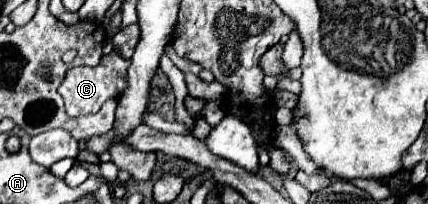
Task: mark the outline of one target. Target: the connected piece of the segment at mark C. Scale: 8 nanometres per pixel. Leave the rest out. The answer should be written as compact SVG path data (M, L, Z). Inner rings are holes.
M114 48L110 54L102 56L100 64L94 66L94 68L88 68L88 66L70 68L66 72L64 82L58 88L60 96L64 98L66 114L70 118L80 118L80 116L96 114L96 110L100 110L100 106L106 100L118 100L118 98L122 98L122 94L126 90L126 82L128 82L128 66L130 66L130 60L122 58L122 54Z

